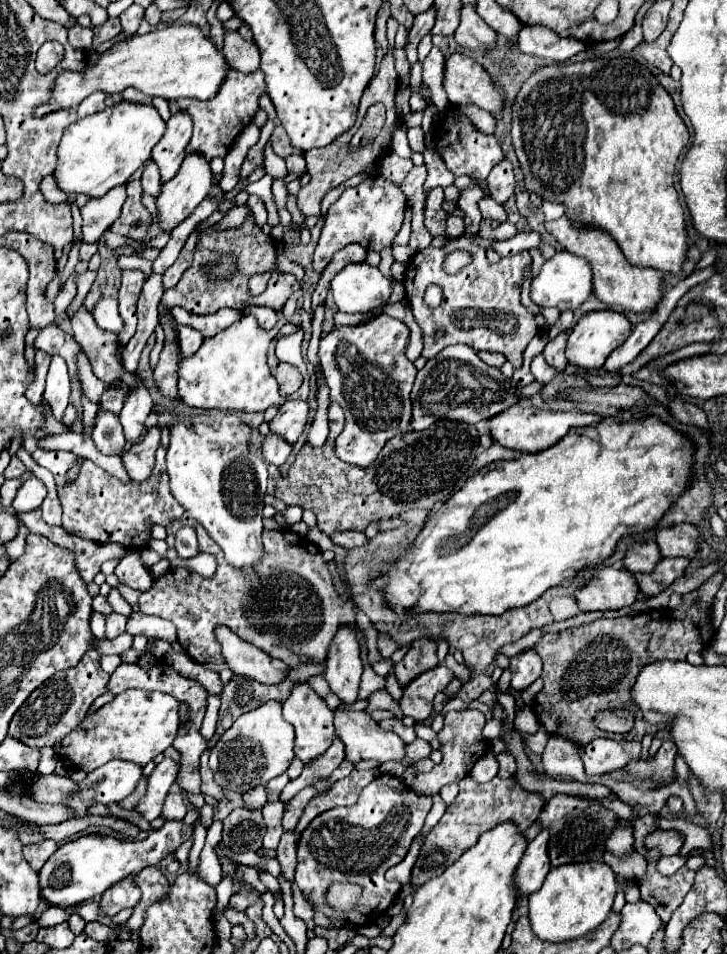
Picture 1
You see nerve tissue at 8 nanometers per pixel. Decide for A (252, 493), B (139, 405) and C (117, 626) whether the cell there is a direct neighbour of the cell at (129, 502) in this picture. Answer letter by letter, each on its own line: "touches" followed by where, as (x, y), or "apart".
A: touches (169, 483)
B: apart
C: apart

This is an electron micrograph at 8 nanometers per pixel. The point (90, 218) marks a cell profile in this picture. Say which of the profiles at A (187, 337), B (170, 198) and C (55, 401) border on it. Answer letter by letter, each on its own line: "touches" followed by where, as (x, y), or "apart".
A: apart
B: apart
C: apart

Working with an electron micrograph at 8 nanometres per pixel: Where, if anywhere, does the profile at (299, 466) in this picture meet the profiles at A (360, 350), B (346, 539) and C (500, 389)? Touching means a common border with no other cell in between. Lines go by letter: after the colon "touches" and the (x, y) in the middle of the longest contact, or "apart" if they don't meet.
A: touches (341, 432)
B: touches (345, 530)
C: touches (442, 419)

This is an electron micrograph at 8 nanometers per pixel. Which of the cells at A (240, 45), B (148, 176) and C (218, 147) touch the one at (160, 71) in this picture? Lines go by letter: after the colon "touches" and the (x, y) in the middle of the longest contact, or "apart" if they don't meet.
A: touches (225, 58)
B: apart
C: touches (207, 98)

